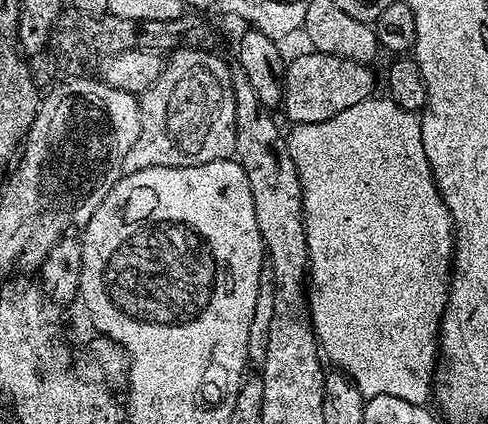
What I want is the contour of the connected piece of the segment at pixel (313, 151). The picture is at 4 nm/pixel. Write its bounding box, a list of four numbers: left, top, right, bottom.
[288,98,454,405]

